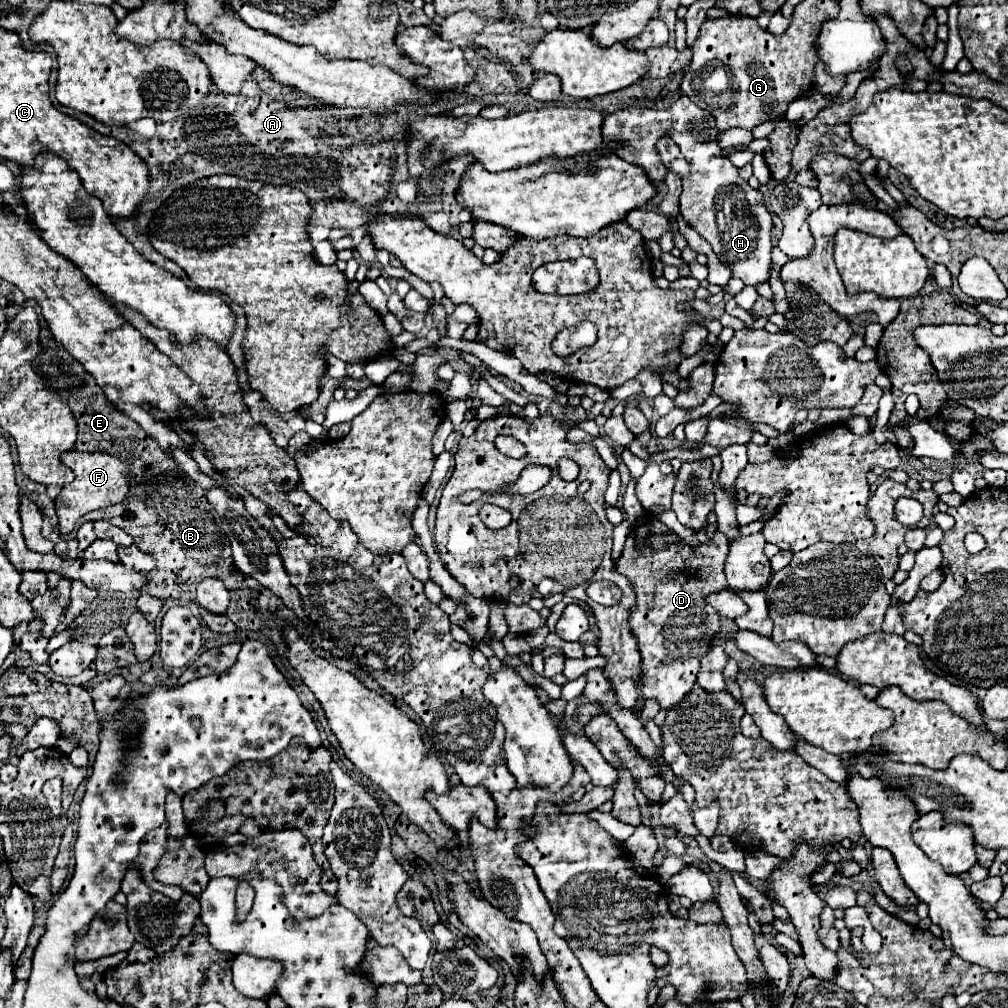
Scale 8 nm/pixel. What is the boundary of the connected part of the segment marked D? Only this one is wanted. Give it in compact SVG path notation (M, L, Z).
M637 439L629 445L629 451L647 463L645 475L637 479L635 495L651 519L635 525L627 535L623 555L617 561L617 571L629 579L637 597L629 611L629 627L637 637L637 647L641 653L641 697L655 697L667 711L673 707L673 703L681 703L681 699L695 685L699 661L709 651L711 641L721 627L719 615L705 603L705 595L727 587L723 563L729 549L729 539L717 531L711 541L689 547L663 523L659 523L657 515L671 509L669 499L675 475L661 475L659 465L649 463L649 451L645 451Z

